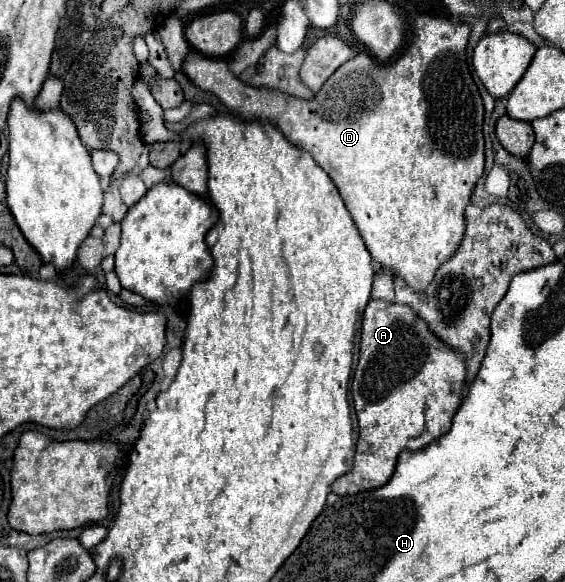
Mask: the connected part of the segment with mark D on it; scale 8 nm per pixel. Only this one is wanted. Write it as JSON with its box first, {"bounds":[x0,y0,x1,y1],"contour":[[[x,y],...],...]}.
{"bounds":[182,16,484,292],"contour":[[[416,16],[414,42],[404,56],[392,64],[380,66],[372,56],[362,52],[348,64],[342,64],[310,100],[274,88],[248,86],[230,74],[226,60],[210,60],[200,52],[192,52],[182,70],[196,86],[216,94],[234,116],[270,122],[288,142],[310,152],[338,186],[372,260],[392,276],[400,276],[412,290],[424,292],[436,270],[460,248],[466,234],[464,208],[476,182],[484,174],[484,108],[474,74],[470,74],[466,64],[468,34],[468,24]]]}

